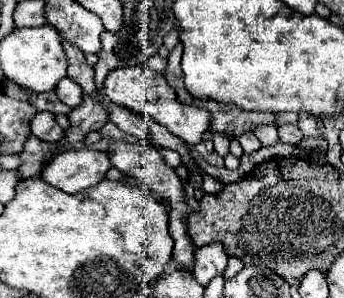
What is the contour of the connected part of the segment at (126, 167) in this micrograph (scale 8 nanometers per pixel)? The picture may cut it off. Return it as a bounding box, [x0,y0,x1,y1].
[107,140,195,270]

